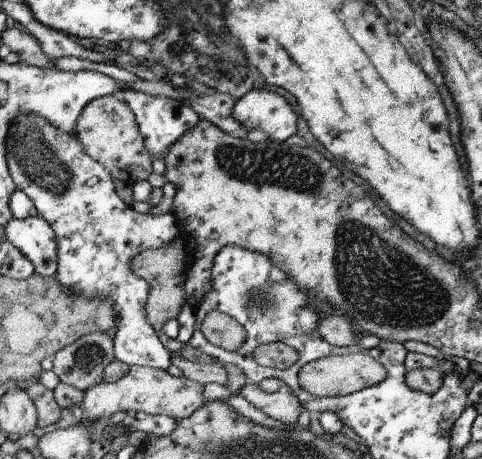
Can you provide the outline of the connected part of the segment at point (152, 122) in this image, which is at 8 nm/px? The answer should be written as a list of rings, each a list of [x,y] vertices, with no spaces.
[[[133,89],[119,91],[116,95],[119,99],[124,99],[125,103],[129,104],[131,111],[134,111],[138,126],[142,130],[142,135],[146,138],[147,151],[151,155],[155,155],[154,157],[157,159],[165,158],[169,152],[169,147],[172,147],[173,143],[181,138],[181,135],[191,131],[201,119],[198,112],[193,111],[189,105],[179,103],[175,99],[169,99],[165,95],[155,97],[155,95],[145,95],[141,91],[133,91]]]

